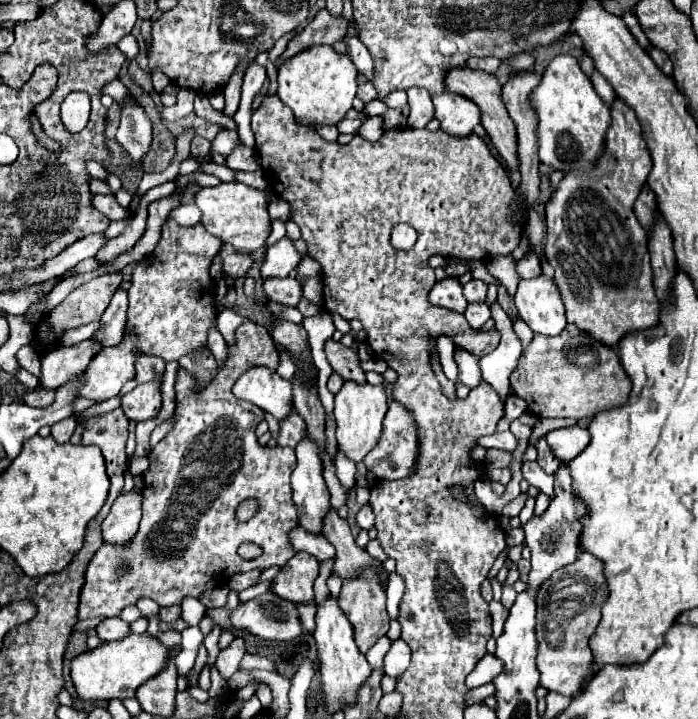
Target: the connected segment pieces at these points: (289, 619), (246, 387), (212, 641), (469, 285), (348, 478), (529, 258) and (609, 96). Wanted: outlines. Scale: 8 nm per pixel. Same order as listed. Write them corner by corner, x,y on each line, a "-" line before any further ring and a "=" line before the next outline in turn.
274,592
242,602
230,614
230,622
236,630
246,630
264,640
292,640
302,634
296,606
=
254,366
238,378
232,392
236,398
248,400
270,412
274,418
282,420
282,416
286,416
286,412
290,412
292,408
290,388
292,382
282,380
272,368
=
214,623
212,631
203,640
203,644
208,651
209,666
214,666
217,656
220,652
220,649
218,647
218,639
221,631
221,628
216,623
=
470,280
464,284
464,296
468,302
484,302
488,286
482,280
=
336,454
336,476
340,480
340,484
350,492
354,488
354,476
356,476
356,464
352,460
348,460
344,454
=
530,250
524,258
520,260
514,260
514,268
518,272
520,278
530,278
530,276
538,276
542,270
540,270
540,260
538,256
534,254
534,250
=
594,72
592,74
592,84
594,84
594,88
596,88
596,92
598,92
598,96
612,108
612,104
614,104
614,100
616,100
616,94
614,94
614,90
610,88
610,84
598,74
598,72

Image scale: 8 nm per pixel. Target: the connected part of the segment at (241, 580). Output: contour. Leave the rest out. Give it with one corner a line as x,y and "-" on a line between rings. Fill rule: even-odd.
250,570
250,572
246,572
246,574
234,574
234,576
230,578
230,582
228,582
228,588
236,590
236,592
242,592
242,590
258,584
260,576
262,576
262,570

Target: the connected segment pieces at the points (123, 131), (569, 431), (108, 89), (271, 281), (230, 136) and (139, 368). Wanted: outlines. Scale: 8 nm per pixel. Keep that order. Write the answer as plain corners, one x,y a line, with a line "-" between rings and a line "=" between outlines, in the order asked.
126,106
116,132
118,144
130,154
136,164
142,164
152,142
152,122
142,106
=
570,426
570,428
550,430
544,438
546,438
548,446
552,448
554,456
570,462
574,456
578,456
578,452
582,452
582,448
586,448
586,444
590,442
588,436
590,434
586,432
586,428
=
114,80
114,82
106,84
102,92
104,92
104,94
110,94
120,106
124,106
124,104
128,102
128,96
130,96
130,94
128,94
128,88
126,88
120,80
=
286,276
286,278
266,278
264,280
264,292
270,300
286,304
286,306
296,306
298,300
302,298
300,284
290,276
=
222,128
216,138
212,140
212,150
222,154
222,156
228,156
236,146
240,144
240,138
238,138
238,132
236,130
228,130
228,128
=
144,352
136,354
136,382
144,384
146,380
152,380
154,376
164,374
164,362
158,356
150,356

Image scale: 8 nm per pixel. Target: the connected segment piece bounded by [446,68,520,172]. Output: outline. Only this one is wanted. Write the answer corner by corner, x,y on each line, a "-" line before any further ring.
454,68
446,76
446,86
454,94
460,94
460,96
470,98
480,108
480,112
482,112
482,126
486,128
486,132
488,132
494,148
498,150
500,158
506,162
506,168
510,172
518,170
520,162
518,162
518,136
516,136
516,126
510,120
506,108
502,104
502,98
500,98
500,82
492,74
488,74
488,72
478,72
478,70
470,70
470,68

